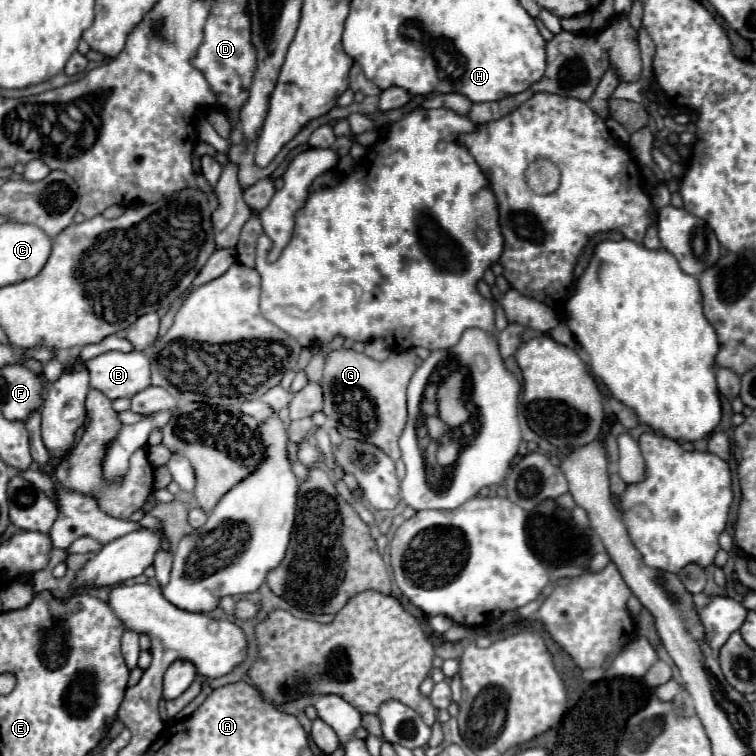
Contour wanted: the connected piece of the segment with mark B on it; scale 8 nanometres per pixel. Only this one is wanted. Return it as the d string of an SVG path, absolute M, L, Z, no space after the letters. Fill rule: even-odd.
M132 350L132 352L104 352L92 360L84 362L88 374L90 374L90 388L100 390L104 396L110 400L124 398L124 396L134 396L136 392L142 392L144 388L150 386L150 360L144 352Z

